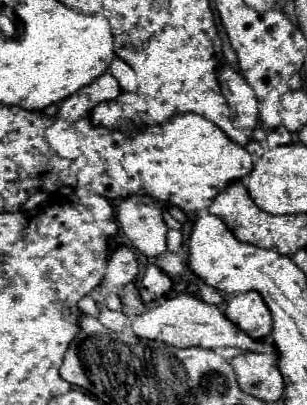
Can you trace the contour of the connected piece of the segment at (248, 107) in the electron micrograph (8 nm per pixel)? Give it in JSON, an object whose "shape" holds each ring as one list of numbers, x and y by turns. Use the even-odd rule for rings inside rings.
{"shape":[[228,66,218,68,220,90,232,106,232,122,236,128,254,128,258,122,258,100,244,76]]}

